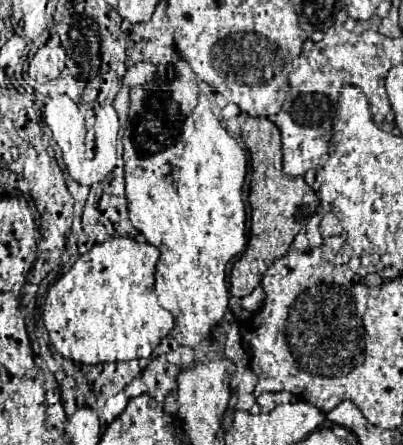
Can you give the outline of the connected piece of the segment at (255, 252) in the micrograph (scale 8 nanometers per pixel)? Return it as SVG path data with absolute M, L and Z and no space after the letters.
M240 113L238 121L242 123L242 139L250 153L252 161L252 181L248 201L250 203L250 222L244 253L233 262L230 275L230 291L234 297L248 295L254 285L260 281L266 267L280 255L288 251L292 237L302 231L304 223L310 219L314 211L320 207L320 199L304 179L292 179L282 171L280 159L280 135L276 127L266 117L252 117L248 113Z

